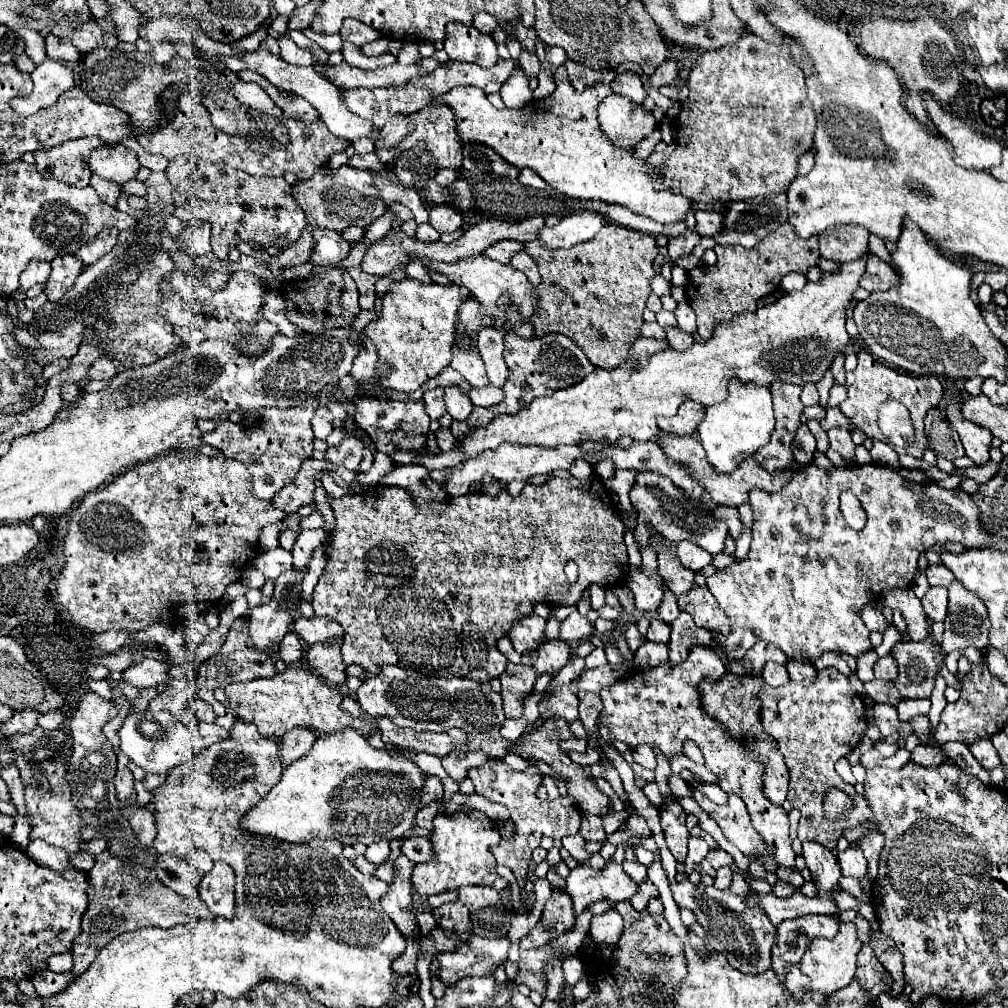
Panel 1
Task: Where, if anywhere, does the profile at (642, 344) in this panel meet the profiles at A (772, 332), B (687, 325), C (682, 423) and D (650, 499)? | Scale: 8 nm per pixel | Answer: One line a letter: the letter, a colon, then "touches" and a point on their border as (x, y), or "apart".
A: touches (648, 357)
B: apart
C: apart
D: apart

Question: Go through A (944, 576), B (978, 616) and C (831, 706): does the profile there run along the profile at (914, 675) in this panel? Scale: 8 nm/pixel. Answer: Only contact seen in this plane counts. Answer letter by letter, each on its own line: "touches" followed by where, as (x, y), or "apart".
A: apart
B: touches (941, 651)
C: apart

